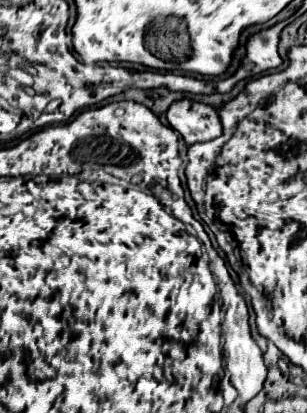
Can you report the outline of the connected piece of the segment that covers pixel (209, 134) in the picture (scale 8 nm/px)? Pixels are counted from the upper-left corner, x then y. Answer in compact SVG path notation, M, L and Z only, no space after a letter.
M180 99L168 109L168 123L176 129L188 145L210 141L222 135L218 111L210 105Z

